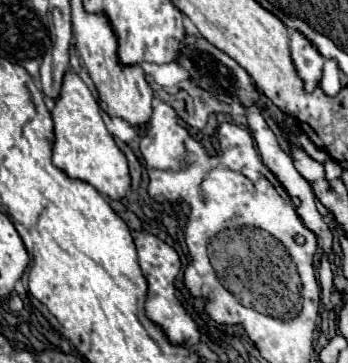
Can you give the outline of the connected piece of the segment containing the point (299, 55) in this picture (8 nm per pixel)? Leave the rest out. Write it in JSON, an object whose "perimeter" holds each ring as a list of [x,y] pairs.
{"perimeter":[[[291,30],[291,58],[301,80],[305,82],[305,90],[313,90],[323,74],[325,58],[321,58],[313,42],[309,42],[303,34],[297,34],[297,30]]]}

